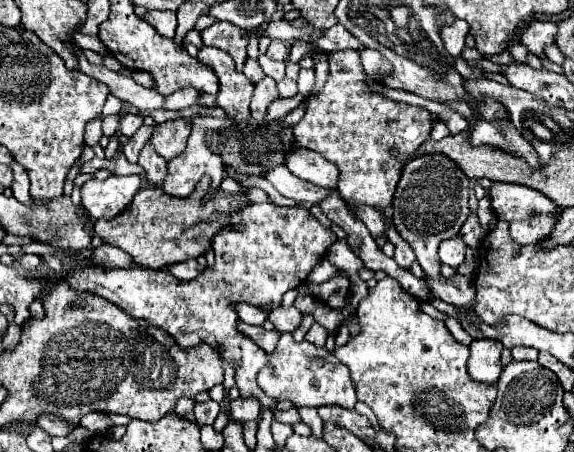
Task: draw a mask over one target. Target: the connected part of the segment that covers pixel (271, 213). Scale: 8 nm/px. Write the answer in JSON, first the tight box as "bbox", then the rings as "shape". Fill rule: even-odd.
{"bbox":[64,202,336,412],"shape":[[[272,202],[244,204],[238,212],[242,218],[240,228],[224,226],[212,236],[216,262],[212,268],[204,268],[194,280],[178,280],[162,268],[148,270],[138,264],[130,268],[88,266],[72,270],[64,280],[76,292],[96,294],[116,304],[128,316],[162,328],[184,350],[206,342],[234,366],[240,394],[256,398],[262,410],[274,412],[278,400],[266,396],[256,382],[258,372],[268,366],[268,354],[246,334],[238,332],[240,318],[234,306],[246,302],[258,308],[278,308],[286,290],[306,282],[310,270],[336,242],[336,234],[308,216],[308,211],[298,206],[276,206]]]}

